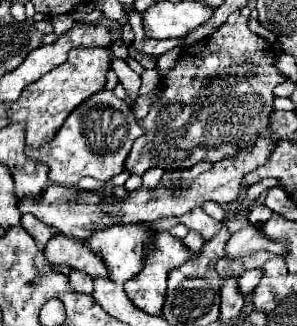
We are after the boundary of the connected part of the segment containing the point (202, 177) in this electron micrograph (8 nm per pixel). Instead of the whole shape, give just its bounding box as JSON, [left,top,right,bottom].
[17,127,281,239]

